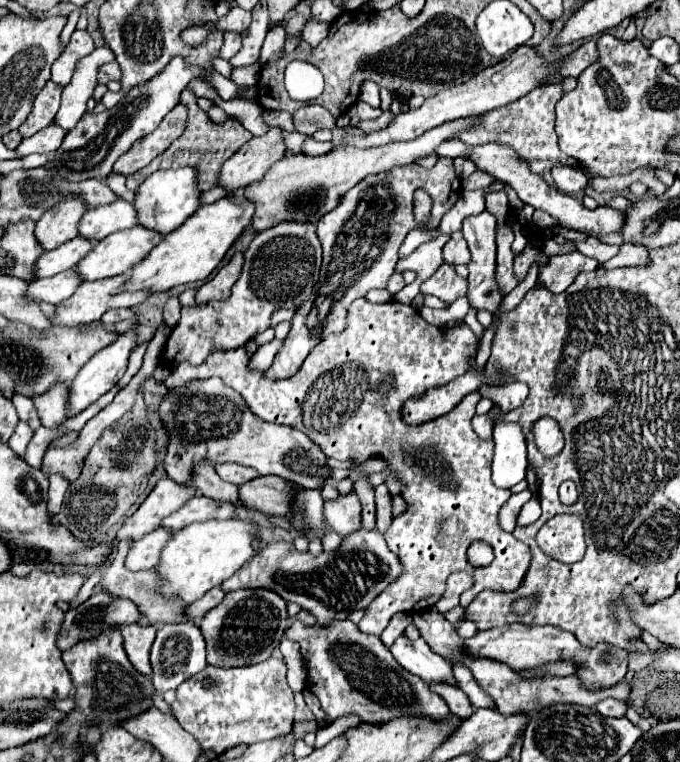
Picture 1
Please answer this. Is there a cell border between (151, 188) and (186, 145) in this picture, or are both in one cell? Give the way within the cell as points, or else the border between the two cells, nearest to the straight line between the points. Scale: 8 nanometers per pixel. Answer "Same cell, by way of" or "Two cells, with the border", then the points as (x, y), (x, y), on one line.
Two cells, with the border (141, 184), (151, 174), (153, 174), (153, 172), (156, 172), (157, 170), (177, 169), (190, 166), (195, 167), (197, 169), (199, 188), (202, 192)

